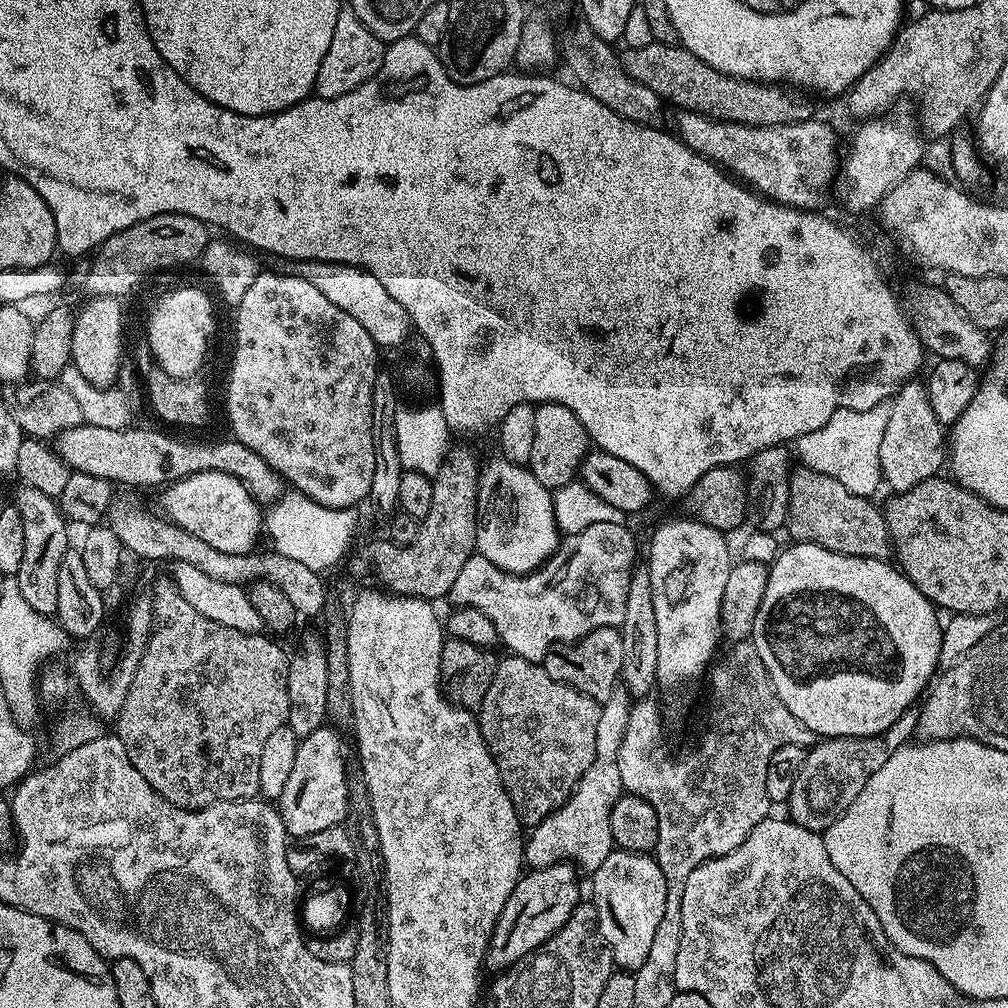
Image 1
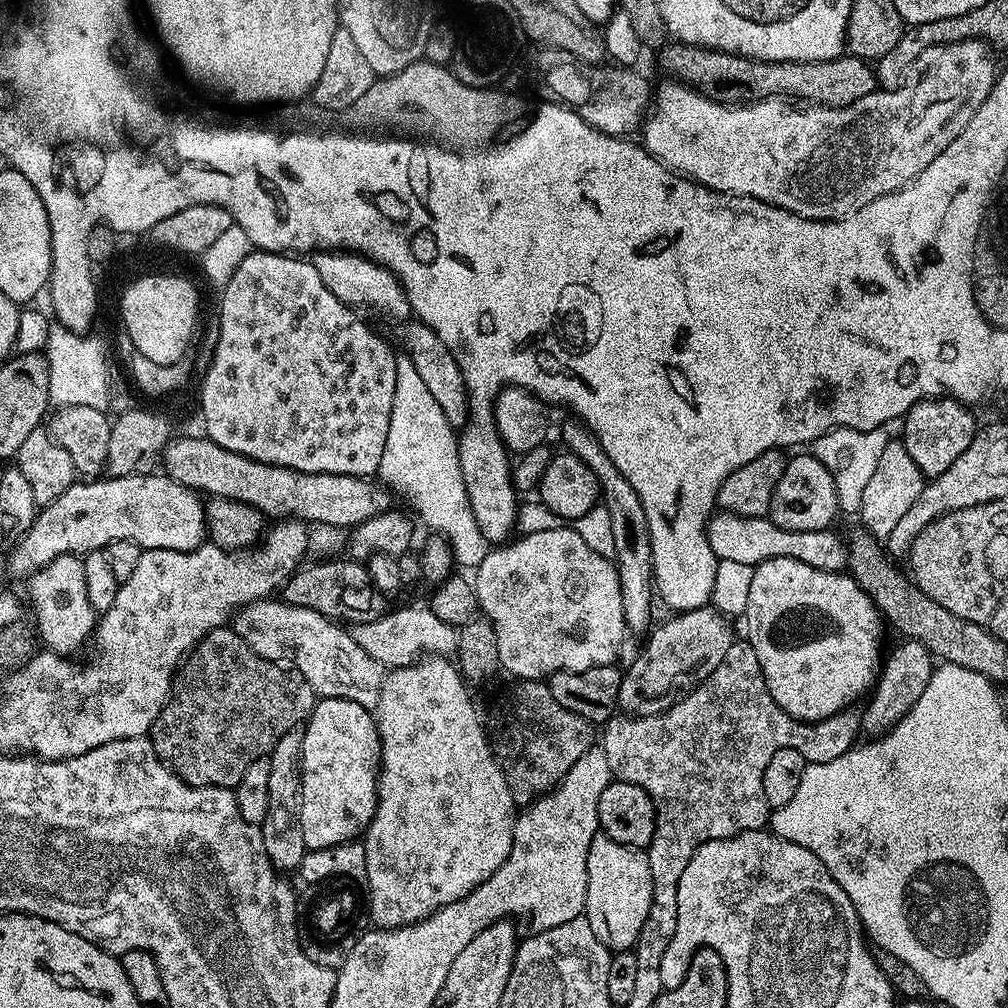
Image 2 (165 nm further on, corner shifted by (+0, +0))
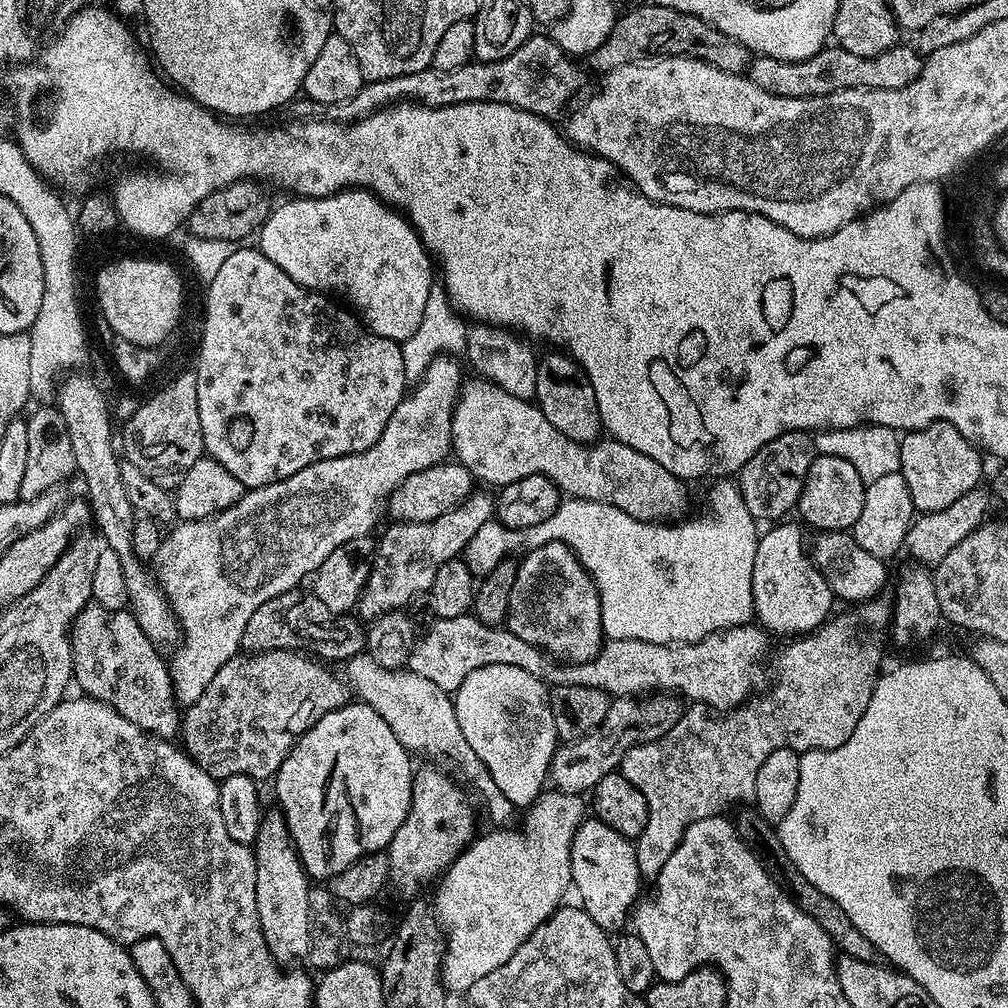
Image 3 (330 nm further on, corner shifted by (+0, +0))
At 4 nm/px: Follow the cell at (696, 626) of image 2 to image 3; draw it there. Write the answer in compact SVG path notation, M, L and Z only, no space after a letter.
M652 694L647 698L621 696L613 699L610 710L606 710L606 718L602 718L600 725L589 736L557 747L556 753L552 755L551 783L556 783L553 785L561 792L591 793L596 784L606 778L606 774L619 769L622 758L631 748L662 738L662 734L673 728L685 711L685 705L672 694Z

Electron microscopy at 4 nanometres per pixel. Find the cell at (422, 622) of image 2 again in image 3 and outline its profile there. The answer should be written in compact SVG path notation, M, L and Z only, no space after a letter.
M472 614L445 620L437 619L423 634L425 636L421 635L412 645L406 663L407 671L422 674L422 678L430 678L430 682L434 682L442 691L449 694L455 694L462 686L462 682L466 682L466 674L474 674L474 670L482 666L501 664L502 666L518 666L518 670L526 670L526 674L534 674L548 686L557 684L594 686L598 690L607 692L612 698L621 696L640 698L645 694L656 693L679 694L685 701L705 705L720 714L740 707L757 691L756 679L760 676L760 663L764 660L764 651L767 650L768 640L770 640L769 633L752 622L740 624L737 628L724 628L721 632L695 640L692 644L655 644L634 638L605 639L600 653L593 660L587 660L581 664L569 664L549 656L538 646L530 646L530 642L518 638L518 634L514 634L507 626L498 628L486 626Z

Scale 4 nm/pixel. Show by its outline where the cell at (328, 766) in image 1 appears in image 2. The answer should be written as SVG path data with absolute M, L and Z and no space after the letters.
M325 696L317 699L303 729L300 825L305 849L338 846L363 837L368 830L368 823L374 818L376 783L380 780L380 735L376 729L375 715L358 702Z

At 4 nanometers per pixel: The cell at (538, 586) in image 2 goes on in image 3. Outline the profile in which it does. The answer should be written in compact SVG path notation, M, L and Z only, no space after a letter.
M544 540L540 542L537 548L531 548L529 547L523 553L523 556L525 555L524 561L521 559L516 565L516 577L514 578L514 586L510 590L510 606L508 607L506 626L514 634L518 634L518 638L522 638L525 642L530 642L530 646L538 646L544 649L549 656L561 662L581 664L587 660L593 660L600 653L600 648L604 645L606 637L604 634L602 606L600 605L600 592L596 589L596 583L592 580L592 575L582 566L580 559L572 553L570 546L566 546L562 542L558 542L557 540Z

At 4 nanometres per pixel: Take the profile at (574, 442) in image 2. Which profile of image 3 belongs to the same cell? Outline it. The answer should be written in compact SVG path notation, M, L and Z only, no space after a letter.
M548 350L538 360L538 386L534 403L540 407L542 414L554 426L554 430L562 430L566 438L574 438L574 442L595 444L601 439L602 425L598 398L594 398L594 386L590 386L590 378L567 352Z

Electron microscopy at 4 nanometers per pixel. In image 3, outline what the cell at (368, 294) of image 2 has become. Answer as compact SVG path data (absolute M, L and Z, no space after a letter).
M362 188L336 192L333 196L305 196L285 200L288 201L285 204L278 205L277 208L275 205L264 219L264 224L258 233L260 252L266 254L266 258L270 258L270 262L274 262L274 266L278 266L278 270L282 270L282 274L290 274L290 278L294 278L294 282L298 282L304 288L311 288L313 292L327 294L332 298L339 298L359 317L369 332L397 342L410 338L410 334L414 334L414 330L418 330L418 325L422 323L422 313L426 310L426 298L430 298L430 290L434 283L434 277L432 277L432 272L434 276L434 260L420 240L420 235L417 234L411 222L408 221L407 215L401 214L397 209L389 208L373 192L366 192Z

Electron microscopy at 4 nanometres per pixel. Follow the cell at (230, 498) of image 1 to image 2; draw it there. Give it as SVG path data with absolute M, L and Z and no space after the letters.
M149 474L147 476L113 476L111 478L92 478L83 484L71 484L54 502L43 505L36 513L36 521L28 533L11 549L12 557L8 568L16 576L27 578L42 566L54 562L59 556L85 557L90 552L107 549L111 540L133 540L141 549L161 548L193 552L205 543L208 524L204 521L205 501L193 489L184 488L166 474Z

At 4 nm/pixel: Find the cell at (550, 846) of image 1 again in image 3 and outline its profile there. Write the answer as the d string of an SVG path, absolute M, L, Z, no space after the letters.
M546 790L523 816L524 825L520 832L511 832L511 827L504 826L485 836L477 835L435 885L434 912L446 933L440 979L449 993L467 993L478 978L486 978L486 974L510 962L510 958L514 958L514 950L518 950L518 946L522 946L522 942L526 942L526 938L530 938L538 926L545 924L556 913L556 909L565 903L564 895L570 892L570 846L578 826L586 819L585 799L579 793Z

